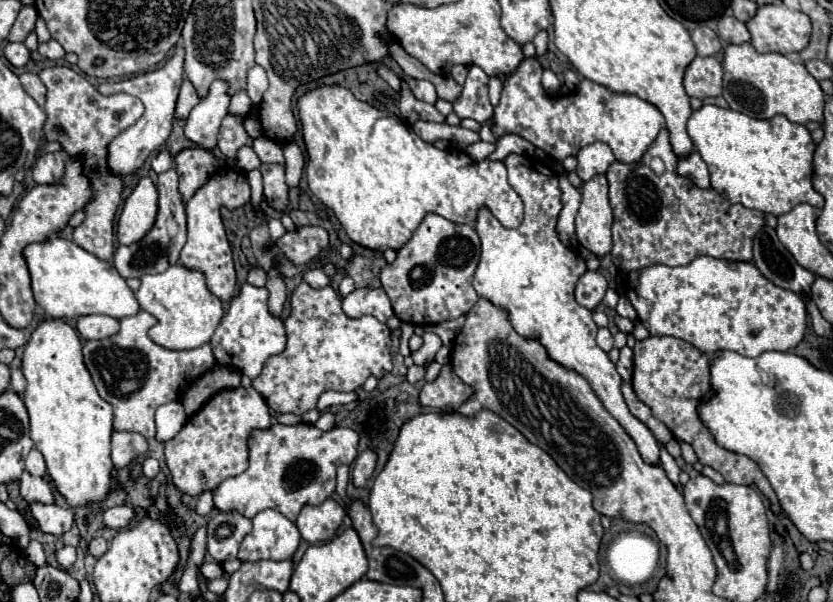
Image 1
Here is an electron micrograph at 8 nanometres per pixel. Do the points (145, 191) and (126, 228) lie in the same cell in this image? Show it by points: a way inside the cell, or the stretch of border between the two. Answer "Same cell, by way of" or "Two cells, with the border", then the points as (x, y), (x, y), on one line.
Same cell, by way of (132, 208)

